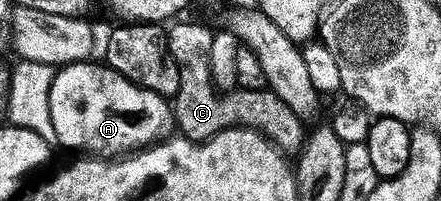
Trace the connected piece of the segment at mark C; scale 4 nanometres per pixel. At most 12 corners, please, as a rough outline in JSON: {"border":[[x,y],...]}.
{"border":[[167,30],[179,68],[172,103],[180,137],[210,142],[258,130],[300,155],[306,123],[268,88],[221,93],[214,31]]}

